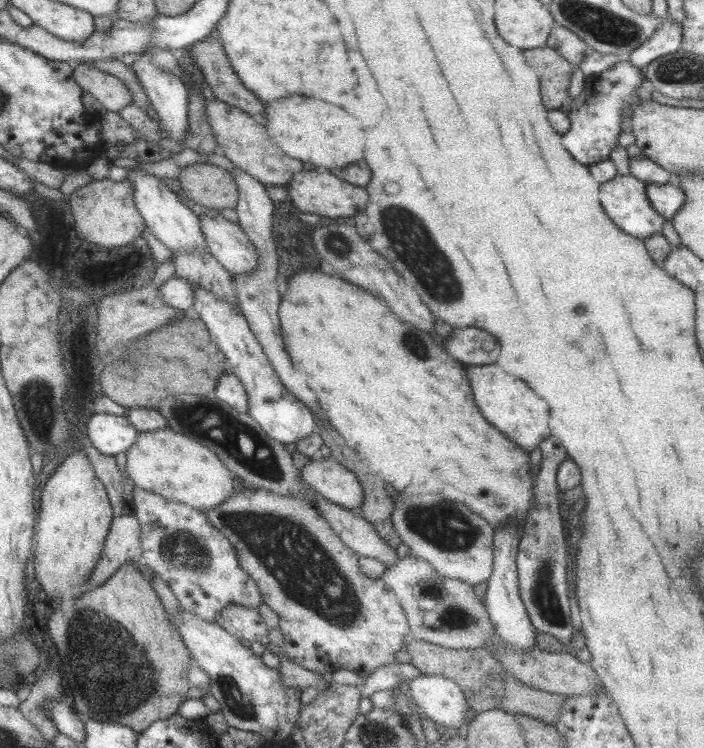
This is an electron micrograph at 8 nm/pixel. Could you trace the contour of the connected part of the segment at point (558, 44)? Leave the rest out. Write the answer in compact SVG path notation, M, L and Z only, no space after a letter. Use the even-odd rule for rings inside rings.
M554 24L546 40L546 46L558 52L571 66L577 67L591 48L576 34L564 26Z

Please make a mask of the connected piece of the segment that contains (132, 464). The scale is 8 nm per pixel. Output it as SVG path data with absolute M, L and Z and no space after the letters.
M169 427L138 431L136 439L130 447L125 452L125 475L132 480L134 486L138 486L143 490L162 496L170 501L186 504L198 511L216 507L233 491L231 479L234 474L225 468L223 463L217 459L217 455L205 448L200 442L191 440L181 433L173 432Z

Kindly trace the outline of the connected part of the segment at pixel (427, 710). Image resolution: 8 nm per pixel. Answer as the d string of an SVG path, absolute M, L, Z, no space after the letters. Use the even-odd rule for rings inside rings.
M420 674L408 679L410 699L434 723L445 728L459 728L469 710L461 689L448 678Z

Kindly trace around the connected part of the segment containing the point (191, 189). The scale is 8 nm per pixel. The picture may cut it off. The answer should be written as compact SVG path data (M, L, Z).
M196 162L179 171L178 182L189 200L219 211L235 208L238 190L231 174L216 165Z

